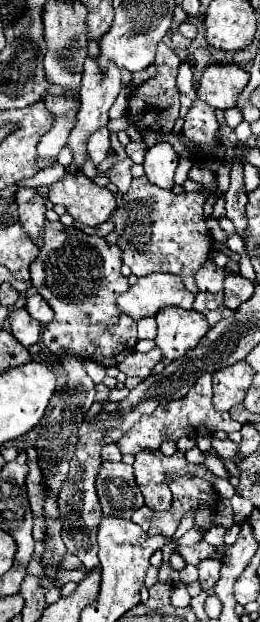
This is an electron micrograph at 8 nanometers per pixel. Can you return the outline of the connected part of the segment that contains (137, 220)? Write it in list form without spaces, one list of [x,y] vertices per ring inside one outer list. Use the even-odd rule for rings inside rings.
[[[147,176],[133,178],[131,188],[123,194],[121,210],[115,210],[113,218],[111,218],[115,222],[115,232],[119,234],[117,244],[123,248],[123,264],[127,264],[137,278],[153,274],[153,272],[177,274],[183,280],[183,284],[187,286],[187,290],[197,294],[195,272],[205,264],[205,260],[209,258],[209,252],[213,250],[213,236],[209,234],[209,228],[203,220],[203,202],[205,202],[203,192],[175,194],[171,190],[163,190],[163,188],[155,186],[153,182],[147,180]]]

